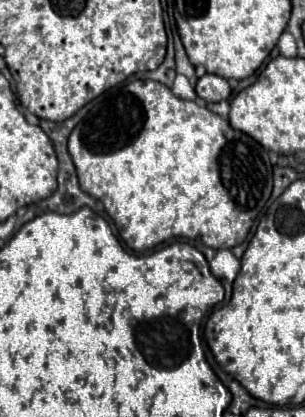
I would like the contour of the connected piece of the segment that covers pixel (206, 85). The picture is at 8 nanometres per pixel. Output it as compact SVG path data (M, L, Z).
M204 74L196 84L196 94L204 102L220 102L220 100L230 98L232 90L226 78L220 78L216 74Z

